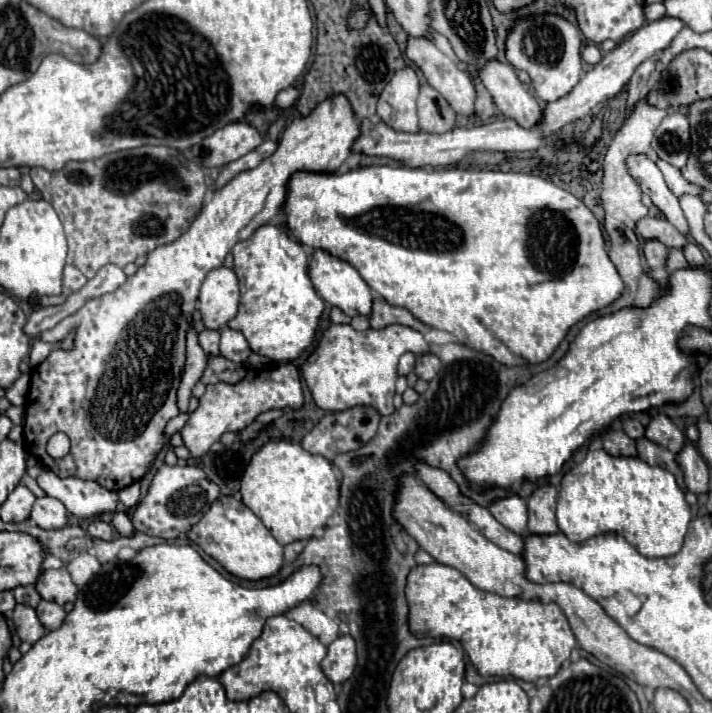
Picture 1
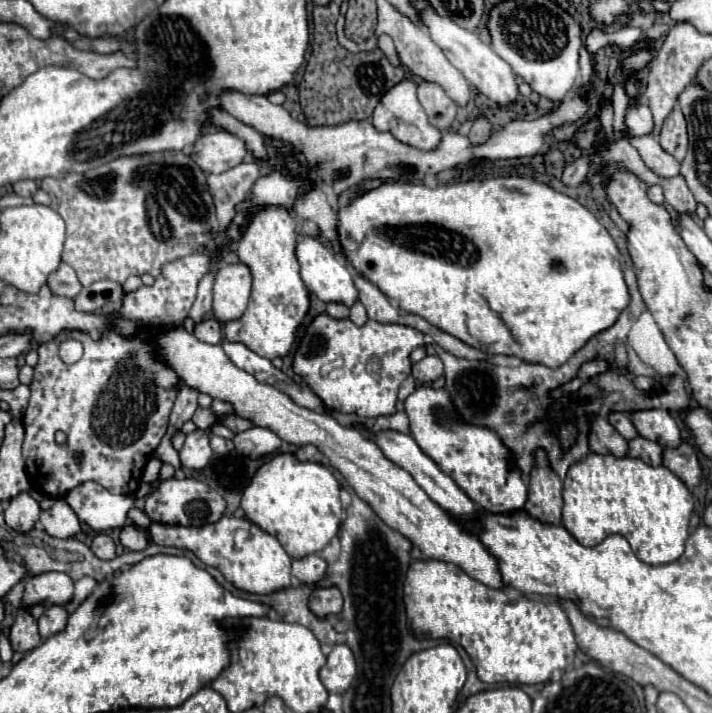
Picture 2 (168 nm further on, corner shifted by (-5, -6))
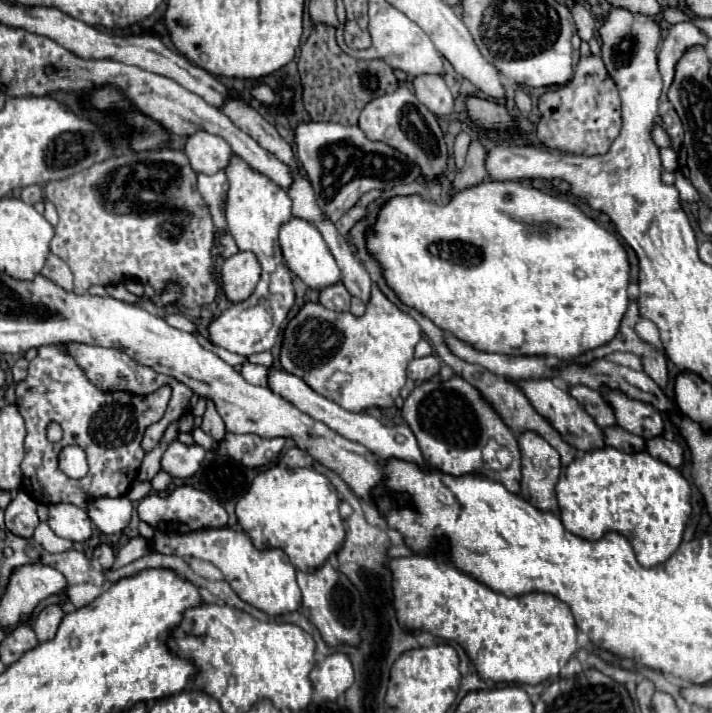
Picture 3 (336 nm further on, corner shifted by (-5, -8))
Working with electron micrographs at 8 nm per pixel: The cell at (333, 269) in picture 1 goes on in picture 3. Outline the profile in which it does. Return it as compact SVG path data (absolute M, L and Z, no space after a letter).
M291 218L287 224L283 224L279 228L279 246L283 252L283 260L289 266L289 270L299 276L307 286L321 290L327 286L333 286L341 280L341 272L335 264L333 254L329 252L321 232L317 228L313 228L313 224L309 224L309 220L301 220L301 218Z

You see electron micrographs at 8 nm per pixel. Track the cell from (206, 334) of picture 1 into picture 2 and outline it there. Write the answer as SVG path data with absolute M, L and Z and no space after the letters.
M205 320L201 324L195 326L195 338L199 338L201 342L209 342L209 344L219 344L223 334L221 334L221 324L217 320Z

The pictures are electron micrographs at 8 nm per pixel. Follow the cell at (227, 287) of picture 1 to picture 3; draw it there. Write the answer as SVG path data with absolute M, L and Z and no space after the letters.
M237 252L223 260L221 280L231 302L247 300L261 278L261 264L253 252Z

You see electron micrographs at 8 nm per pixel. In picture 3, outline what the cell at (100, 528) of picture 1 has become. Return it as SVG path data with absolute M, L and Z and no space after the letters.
M99 544L95 550L93 550L93 562L99 564L99 568L107 570L113 566L113 560L115 560L115 554L111 550L111 546L107 544Z

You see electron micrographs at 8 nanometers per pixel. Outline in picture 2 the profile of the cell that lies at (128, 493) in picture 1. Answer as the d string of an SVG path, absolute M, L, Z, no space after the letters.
M131 508L129 510L129 520L135 524L135 526L141 526L141 528L147 528L149 524L151 524L151 520L145 516L145 512L143 510L139 510L139 508Z

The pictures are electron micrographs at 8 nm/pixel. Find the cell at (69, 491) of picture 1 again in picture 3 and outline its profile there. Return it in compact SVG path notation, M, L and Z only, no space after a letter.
M97 498L89 502L89 518L105 534L123 532L129 526L133 514L133 504L125 498Z

